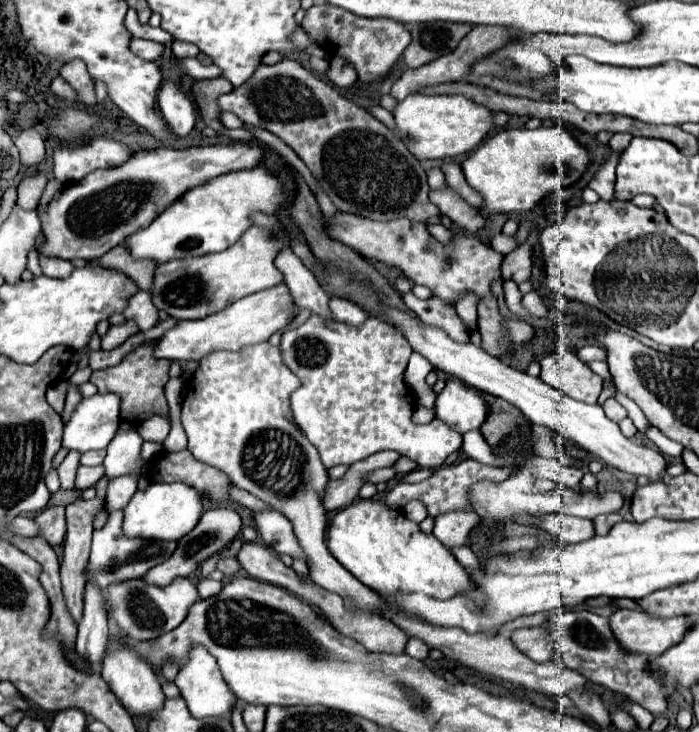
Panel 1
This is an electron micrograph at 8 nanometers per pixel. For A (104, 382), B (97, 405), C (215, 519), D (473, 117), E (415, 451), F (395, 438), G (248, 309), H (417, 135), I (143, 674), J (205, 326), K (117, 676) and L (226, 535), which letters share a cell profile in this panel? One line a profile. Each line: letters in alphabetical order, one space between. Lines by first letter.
A
B
C L
D H
E F
G J
I K

